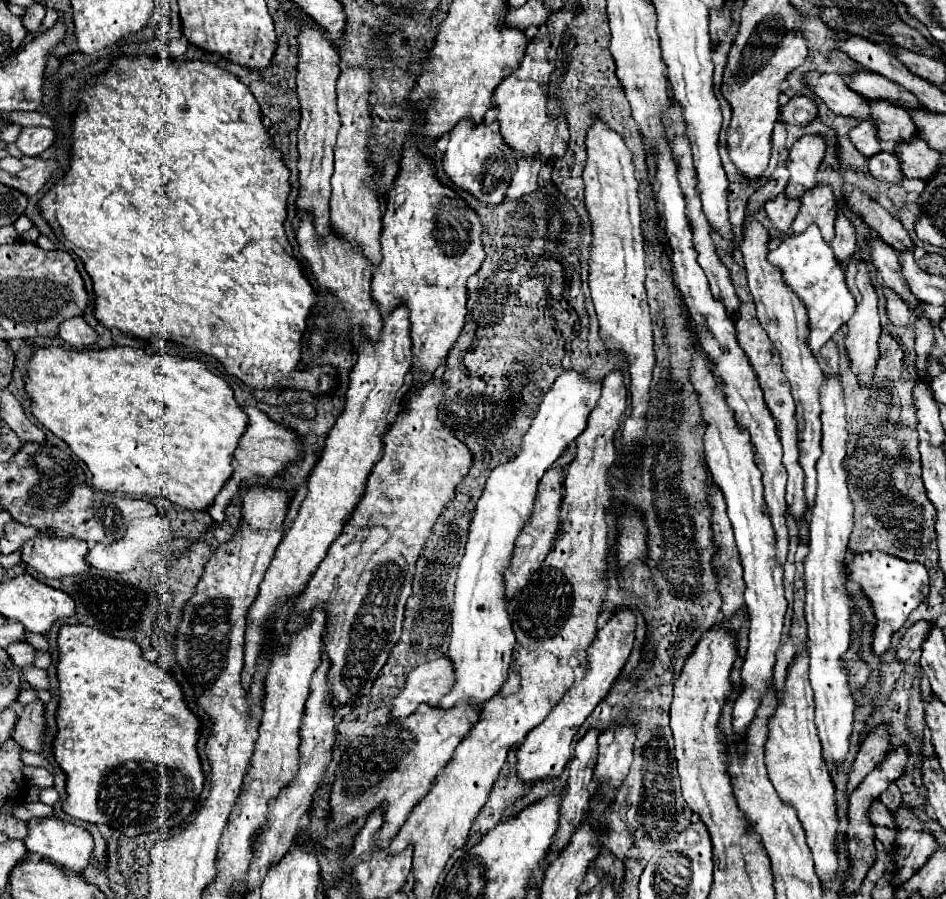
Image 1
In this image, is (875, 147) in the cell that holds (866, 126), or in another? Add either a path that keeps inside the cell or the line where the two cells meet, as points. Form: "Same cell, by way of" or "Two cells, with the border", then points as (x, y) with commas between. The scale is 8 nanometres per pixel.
Same cell, by way of (869, 137)

